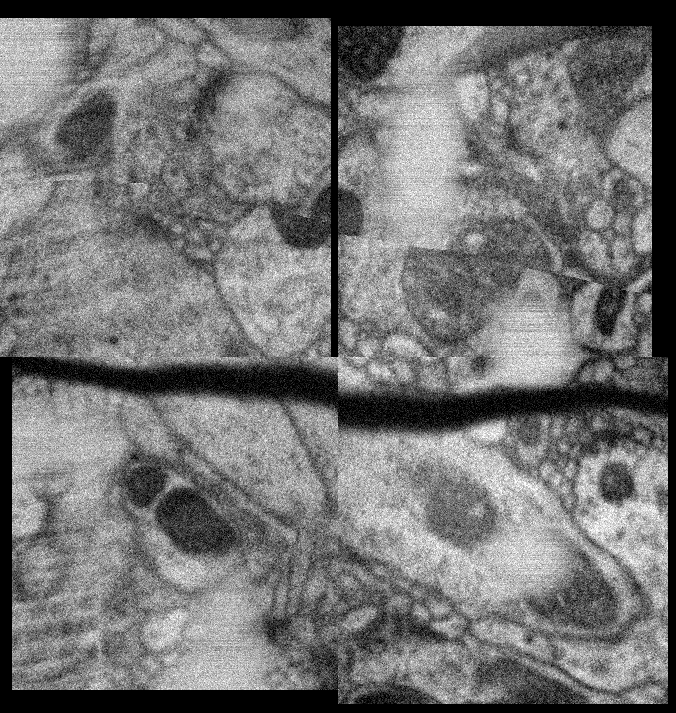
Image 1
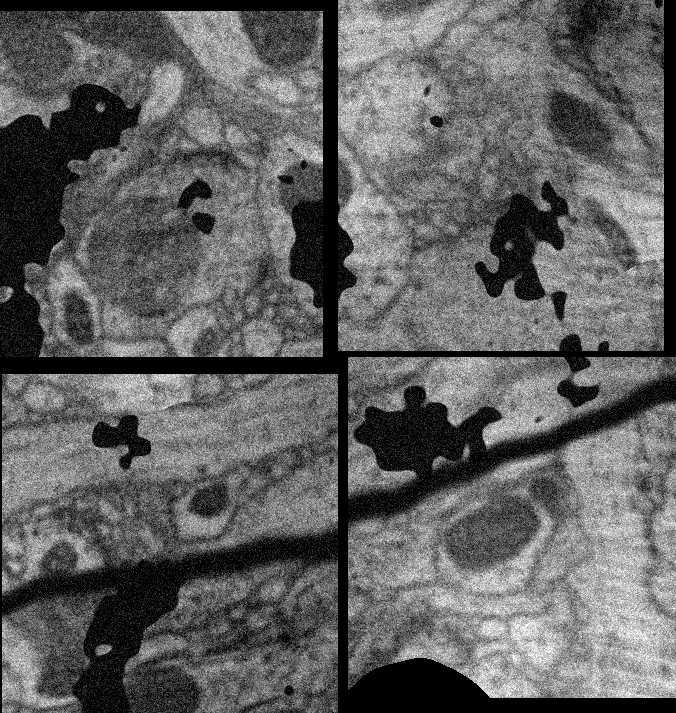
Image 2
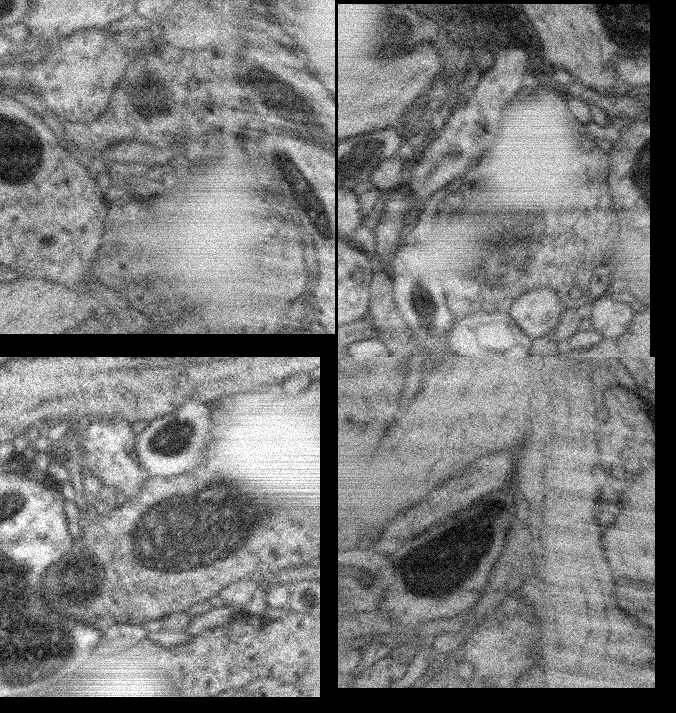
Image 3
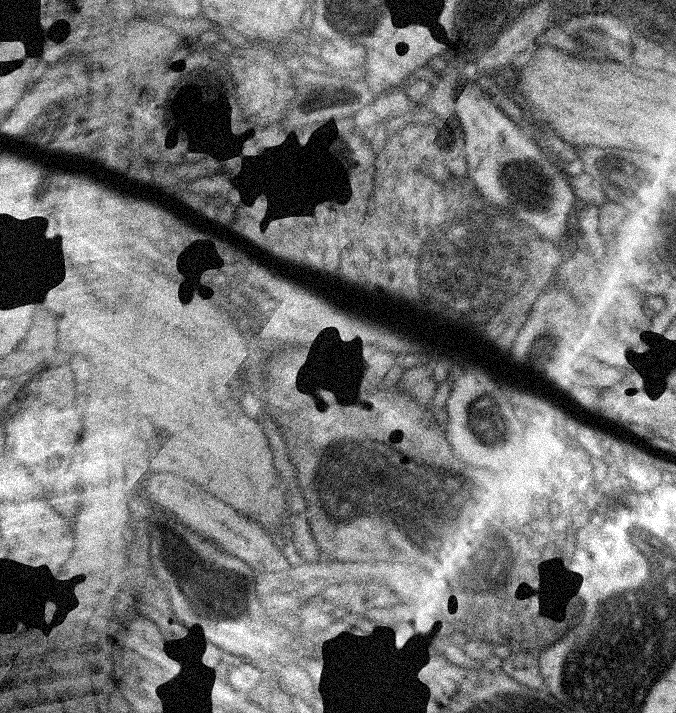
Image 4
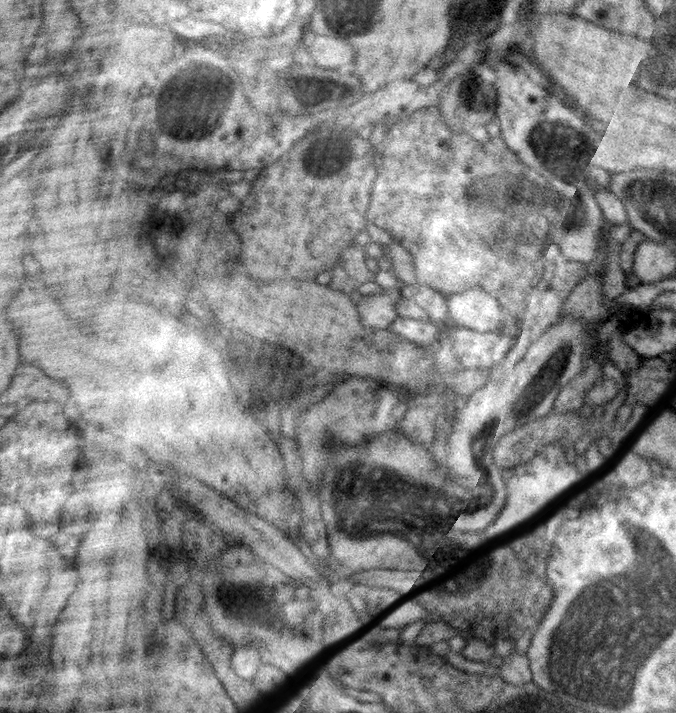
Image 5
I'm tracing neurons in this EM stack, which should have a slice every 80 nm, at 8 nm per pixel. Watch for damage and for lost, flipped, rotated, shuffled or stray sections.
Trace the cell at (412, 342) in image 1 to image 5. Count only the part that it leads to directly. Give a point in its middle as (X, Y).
(478, 311)

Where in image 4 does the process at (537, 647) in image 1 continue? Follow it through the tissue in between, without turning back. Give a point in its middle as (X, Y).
(523, 667)

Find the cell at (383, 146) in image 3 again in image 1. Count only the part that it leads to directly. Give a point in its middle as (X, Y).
(625, 193)

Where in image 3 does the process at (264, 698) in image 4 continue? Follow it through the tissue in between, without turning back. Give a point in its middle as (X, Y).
(373, 683)

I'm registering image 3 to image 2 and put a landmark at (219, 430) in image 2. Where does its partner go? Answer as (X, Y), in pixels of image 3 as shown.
(173, 376)

